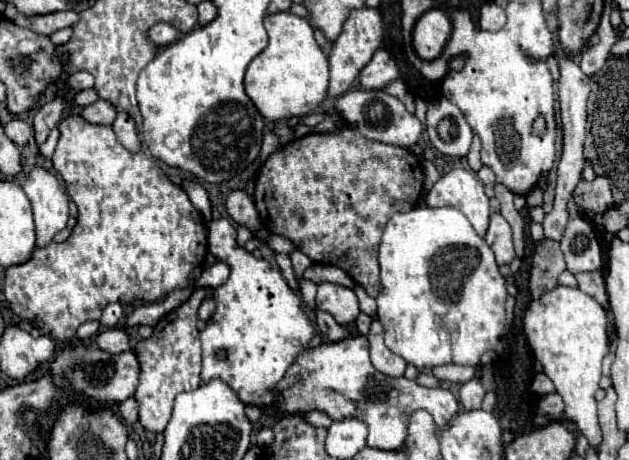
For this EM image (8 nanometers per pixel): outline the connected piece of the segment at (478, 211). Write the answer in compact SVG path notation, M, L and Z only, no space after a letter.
M452 169L442 175L424 195L424 203L428 207L456 207L468 217L480 237L488 231L488 197L482 181L470 169Z

